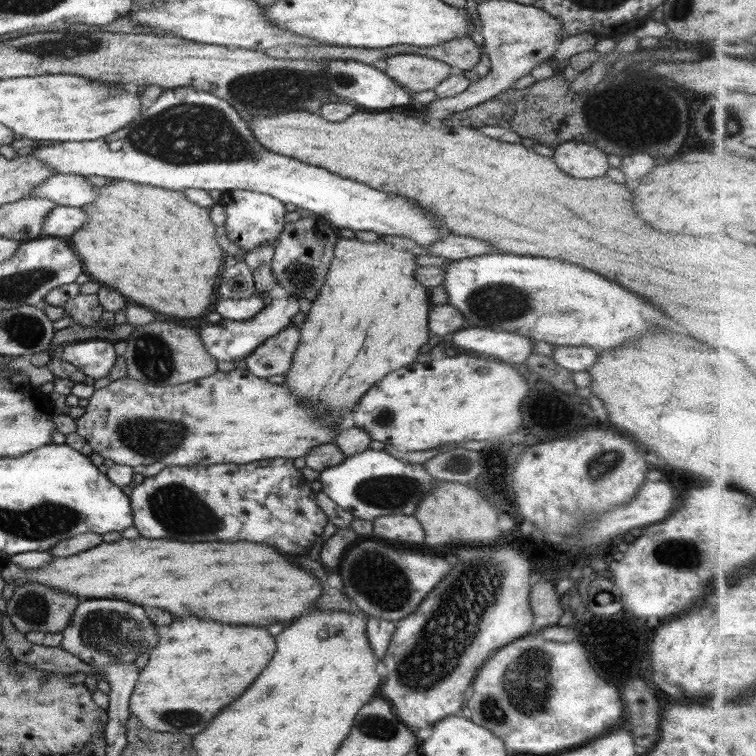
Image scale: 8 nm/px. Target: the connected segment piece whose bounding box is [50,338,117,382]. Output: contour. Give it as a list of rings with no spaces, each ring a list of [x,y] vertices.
[[[100,338],[79,340],[64,346],[50,348],[50,350],[51,355],[74,364],[78,370],[82,371],[82,374],[86,374],[89,382],[108,376],[117,358],[116,352],[114,352],[114,342]]]

